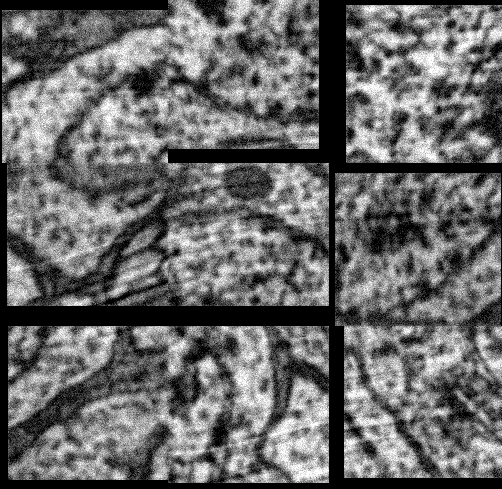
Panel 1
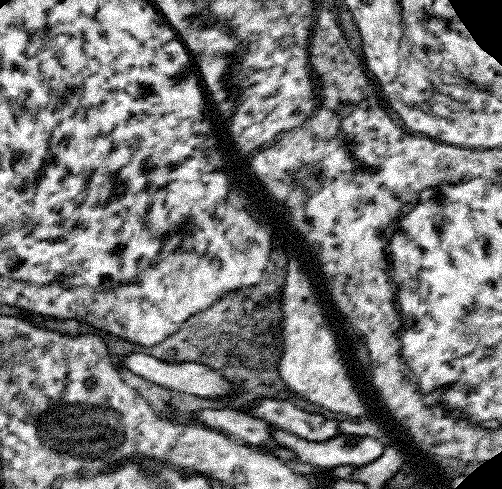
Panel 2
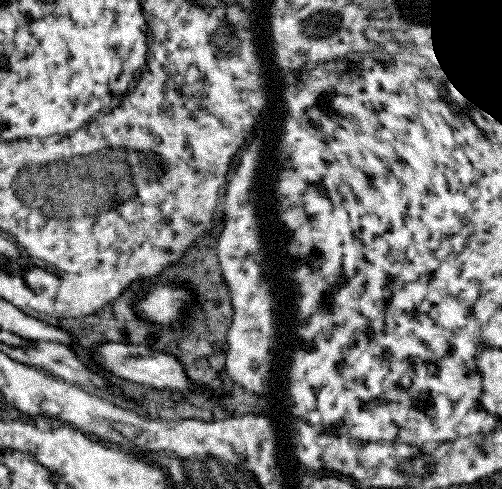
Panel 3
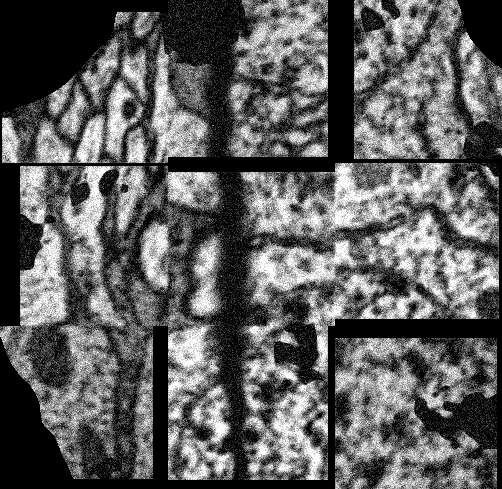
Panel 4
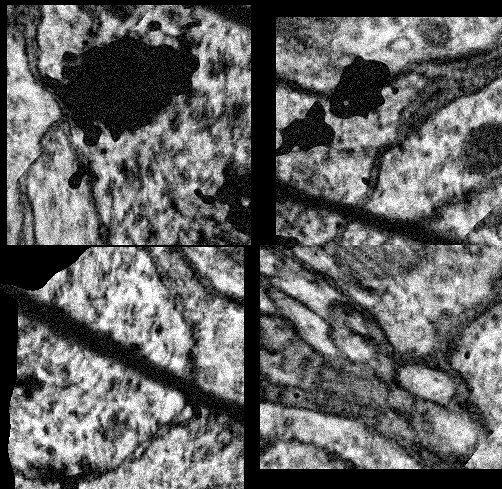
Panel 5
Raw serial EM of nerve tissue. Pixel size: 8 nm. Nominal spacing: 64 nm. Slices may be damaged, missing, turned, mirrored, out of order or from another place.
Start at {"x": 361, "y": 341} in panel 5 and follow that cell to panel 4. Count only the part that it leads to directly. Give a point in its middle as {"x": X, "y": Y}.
{"x": 132, "y": 185}

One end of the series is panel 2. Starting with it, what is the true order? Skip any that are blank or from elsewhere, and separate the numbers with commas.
2, 3, 4, 1, 5

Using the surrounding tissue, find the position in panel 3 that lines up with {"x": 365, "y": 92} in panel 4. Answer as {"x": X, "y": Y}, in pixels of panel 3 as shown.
{"x": 151, "y": 33}

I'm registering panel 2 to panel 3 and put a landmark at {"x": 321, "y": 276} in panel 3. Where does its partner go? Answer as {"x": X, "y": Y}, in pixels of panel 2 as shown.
{"x": 100, "y": 190}

